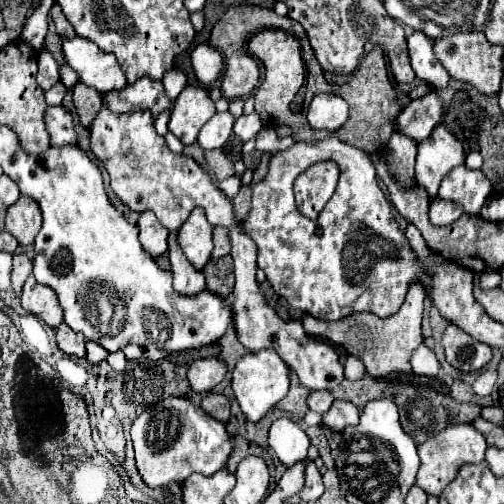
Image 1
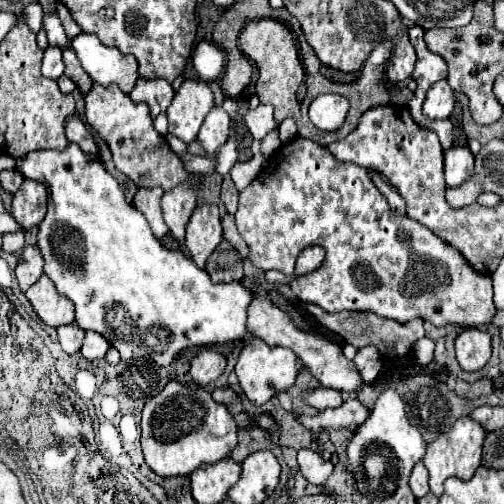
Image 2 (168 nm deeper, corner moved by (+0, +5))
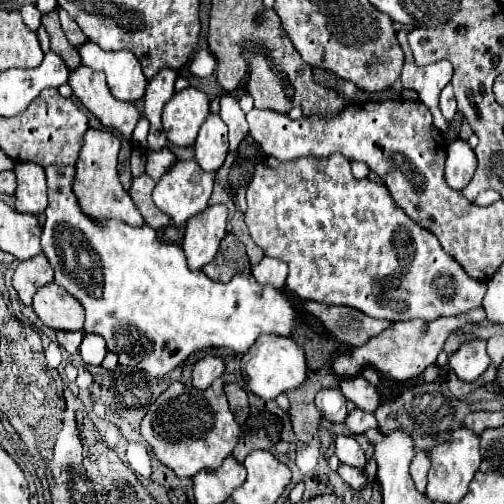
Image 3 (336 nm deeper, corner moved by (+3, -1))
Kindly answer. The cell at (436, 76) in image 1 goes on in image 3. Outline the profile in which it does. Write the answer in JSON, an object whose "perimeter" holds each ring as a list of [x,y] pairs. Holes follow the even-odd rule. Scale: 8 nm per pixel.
{"perimeter":[[[400,28],[396,36],[398,36],[398,42],[404,50],[404,68],[400,74],[402,86],[418,92],[420,102],[424,102],[432,110],[434,126],[440,132],[446,132],[448,122],[442,118],[438,98],[440,98],[442,88],[452,80],[452,72],[454,72],[452,64],[448,60],[440,60],[440,62],[434,62],[428,66],[416,66],[414,58],[412,58],[412,50],[408,46],[408,30]]]}

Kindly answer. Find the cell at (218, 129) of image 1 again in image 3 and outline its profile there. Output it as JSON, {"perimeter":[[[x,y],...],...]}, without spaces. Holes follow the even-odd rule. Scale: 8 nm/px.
{"perimeter":[[[210,114],[202,124],[194,152],[196,162],[204,172],[216,172],[222,168],[228,154],[228,126],[218,114]]]}

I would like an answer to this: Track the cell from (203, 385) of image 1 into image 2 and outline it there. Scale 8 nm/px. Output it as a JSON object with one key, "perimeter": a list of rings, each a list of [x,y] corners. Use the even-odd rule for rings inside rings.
{"perimeter":[[[201,350],[191,362],[191,378],[199,386],[217,380],[225,370],[225,356],[215,350]]]}

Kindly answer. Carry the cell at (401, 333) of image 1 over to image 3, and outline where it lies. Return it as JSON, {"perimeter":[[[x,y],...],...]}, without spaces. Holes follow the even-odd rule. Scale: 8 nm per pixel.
{"perimeter":[[[306,300],[306,310],[322,320],[322,324],[334,334],[334,338],[348,346],[360,346],[372,338],[372,334],[380,334],[390,326],[388,320],[370,318],[364,312],[348,306],[332,306],[314,300]]]}

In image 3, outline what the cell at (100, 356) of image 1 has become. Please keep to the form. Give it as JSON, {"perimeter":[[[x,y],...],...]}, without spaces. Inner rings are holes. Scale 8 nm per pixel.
{"perimeter":[[[84,334],[84,340],[80,344],[80,358],[86,364],[102,364],[104,356],[106,356],[106,342],[104,338],[100,338],[98,334]]]}

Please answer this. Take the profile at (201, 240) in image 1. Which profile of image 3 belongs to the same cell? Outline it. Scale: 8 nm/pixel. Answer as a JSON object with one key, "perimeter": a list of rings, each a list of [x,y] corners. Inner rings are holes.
{"perimeter":[[[216,204],[208,206],[186,222],[182,248],[192,270],[202,270],[204,264],[214,260],[220,240],[226,234],[226,220],[228,208],[224,204]]]}

